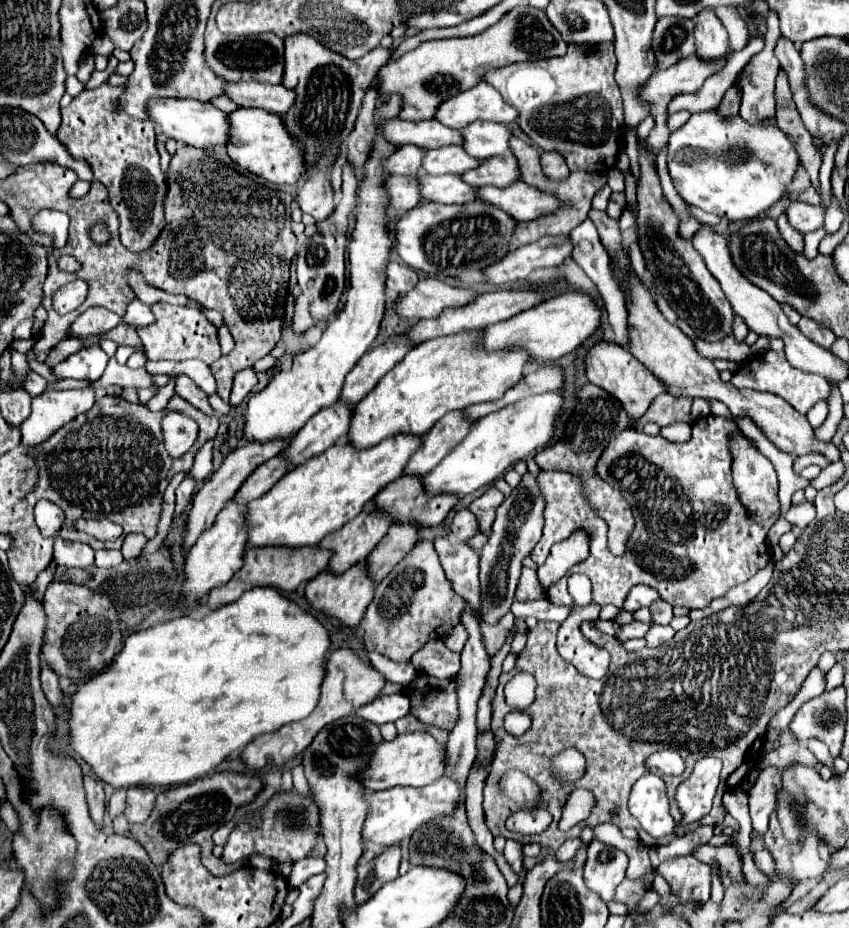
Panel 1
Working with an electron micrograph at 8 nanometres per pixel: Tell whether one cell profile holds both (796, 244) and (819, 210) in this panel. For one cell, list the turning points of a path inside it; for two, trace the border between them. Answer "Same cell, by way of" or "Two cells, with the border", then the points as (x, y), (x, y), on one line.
Two cells, with the border (786, 211), (787, 218), (789, 219), (789, 224), (792, 224), (797, 230), (799, 230), (799, 232), (802, 232), (804, 235)

